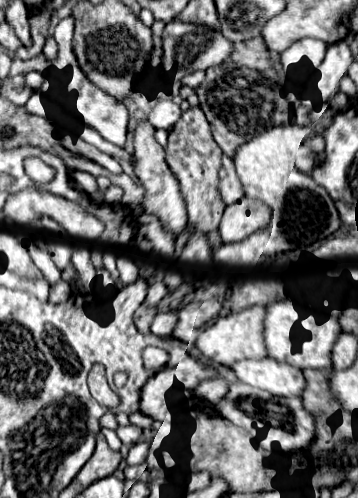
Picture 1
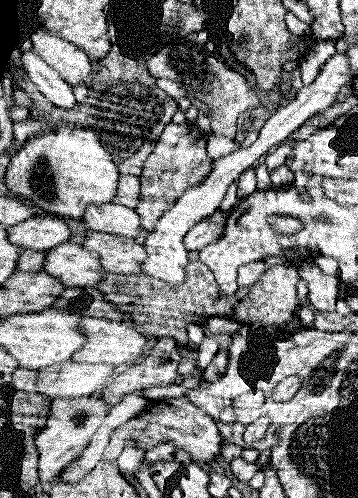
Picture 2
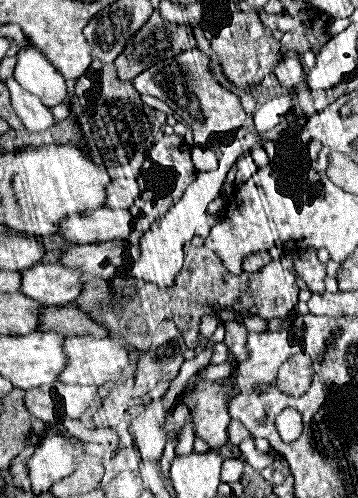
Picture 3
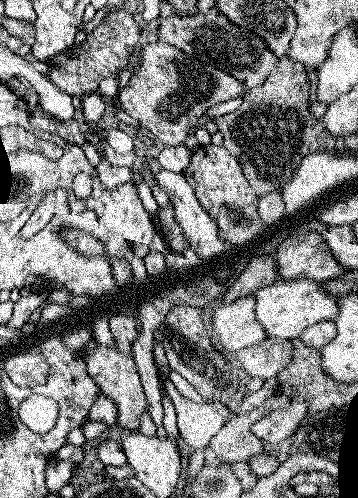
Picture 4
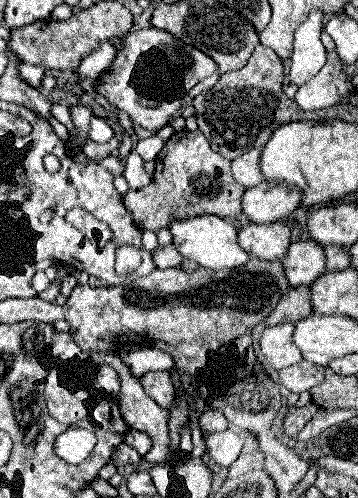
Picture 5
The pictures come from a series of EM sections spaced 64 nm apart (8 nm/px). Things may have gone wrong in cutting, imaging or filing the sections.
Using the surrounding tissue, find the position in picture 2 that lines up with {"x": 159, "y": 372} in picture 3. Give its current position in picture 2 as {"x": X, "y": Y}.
{"x": 148, "y": 381}

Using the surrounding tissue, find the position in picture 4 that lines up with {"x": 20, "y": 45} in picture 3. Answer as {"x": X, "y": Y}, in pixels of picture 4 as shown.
{"x": 357, "y": 36}

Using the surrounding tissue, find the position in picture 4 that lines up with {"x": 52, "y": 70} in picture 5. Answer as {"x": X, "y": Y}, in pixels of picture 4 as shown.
{"x": 79, "y": 95}

